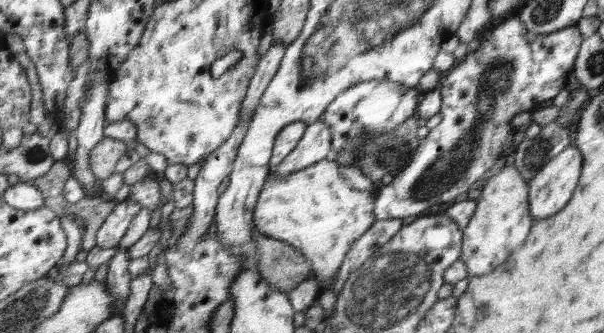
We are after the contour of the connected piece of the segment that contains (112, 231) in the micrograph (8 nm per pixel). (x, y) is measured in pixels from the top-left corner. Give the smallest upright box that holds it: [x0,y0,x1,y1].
[96,199,141,249]

